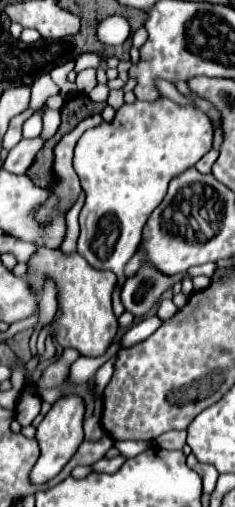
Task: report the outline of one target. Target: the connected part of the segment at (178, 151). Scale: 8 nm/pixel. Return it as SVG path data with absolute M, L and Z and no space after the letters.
M167 98L157 102L123 104L111 122L103 122L97 128L87 130L77 146L73 166L81 178L81 188L85 190L85 206L79 214L81 234L77 240L77 252L97 270L111 270L117 274L119 284L125 282L123 268L133 258L137 246L141 244L141 232L149 214L161 204L167 194L167 184L177 174L185 172L199 158L211 150L213 126L211 120L199 108L183 108Z

